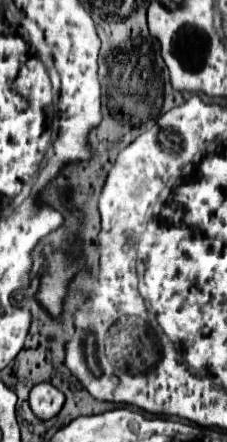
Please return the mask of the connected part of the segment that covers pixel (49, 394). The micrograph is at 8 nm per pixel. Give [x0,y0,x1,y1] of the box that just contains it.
[30,383,64,419]

